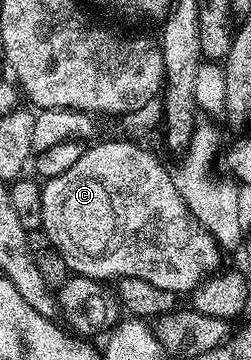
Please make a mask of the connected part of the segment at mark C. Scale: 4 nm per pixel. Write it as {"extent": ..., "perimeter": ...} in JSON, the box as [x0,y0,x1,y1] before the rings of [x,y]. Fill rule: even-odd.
{"extent":[41,139,223,295],"perimeter":[[[122,139],[123,141],[101,141],[98,145],[93,145],[84,150],[74,164],[63,175],[46,180],[41,185],[43,195],[43,219],[41,229],[49,236],[48,244],[59,251],[63,263],[69,268],[70,274],[78,277],[93,277],[96,281],[108,282],[109,277],[120,279],[122,277],[134,277],[135,279],[147,279],[147,283],[155,283],[155,287],[163,287],[163,291],[171,291],[178,295],[192,294],[193,288],[210,273],[218,272],[222,268],[221,256],[223,250],[218,245],[217,240],[191,215],[187,203],[183,203],[181,193],[177,190],[177,183],[174,174],[165,170],[165,165],[149,149],[144,149],[144,144],[136,140]]]}

